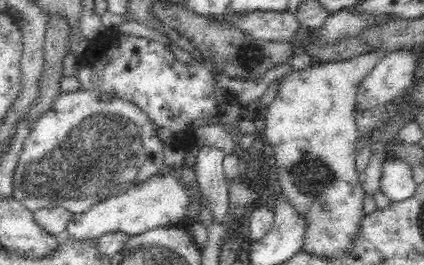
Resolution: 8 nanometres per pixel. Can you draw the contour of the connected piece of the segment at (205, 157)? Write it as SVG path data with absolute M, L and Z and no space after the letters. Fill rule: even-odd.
M201 144L193 169L199 191L209 202L209 210L217 222L223 223L228 208L228 178L223 167L224 152L213 145Z

